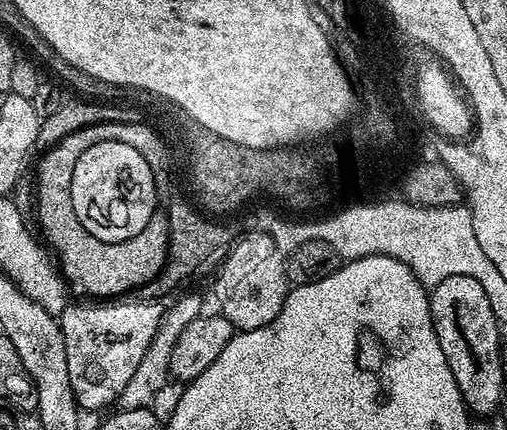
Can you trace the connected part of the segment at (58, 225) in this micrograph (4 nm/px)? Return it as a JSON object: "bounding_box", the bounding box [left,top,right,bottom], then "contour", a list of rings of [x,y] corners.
{"bounding_box":[32,186,169,300],"contour":[[[66,186],[66,194],[32,194],[32,204],[42,229],[41,241],[56,259],[71,295],[83,294],[86,300],[114,300],[129,295],[126,294],[129,290],[138,292],[165,266],[169,252],[169,224],[165,213],[153,214],[148,224],[136,236],[128,236],[128,240],[105,242],[80,224],[76,208],[72,208],[72,186]]]}

